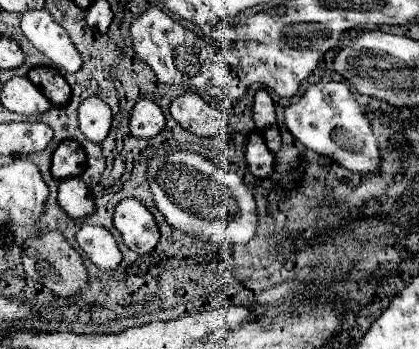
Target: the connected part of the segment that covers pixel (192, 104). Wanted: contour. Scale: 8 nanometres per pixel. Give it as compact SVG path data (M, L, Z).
M186 92L170 104L172 118L196 136L228 136L230 124L216 108L206 104L198 94Z

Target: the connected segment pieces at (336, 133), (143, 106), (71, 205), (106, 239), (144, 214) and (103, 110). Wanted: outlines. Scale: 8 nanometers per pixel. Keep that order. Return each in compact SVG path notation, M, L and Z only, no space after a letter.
M318 82L308 86L304 96L286 108L284 118L292 136L316 154L328 156L356 174L378 172L380 148L372 132L370 118L344 82Z
M138 100L130 114L130 132L138 138L154 138L166 126L166 116L152 100Z
M66 178L60 182L58 204L70 218L86 218L94 212L94 198L80 178Z
M82 224L82 228L76 234L76 240L100 270L116 270L122 262L122 254L114 236L102 226Z
M126 198L116 206L114 226L122 234L124 244L144 256L150 256L160 240L154 216L136 198Z
M92 96L80 104L78 120L80 120L80 130L88 140L102 142L108 136L112 124L112 110L104 100Z

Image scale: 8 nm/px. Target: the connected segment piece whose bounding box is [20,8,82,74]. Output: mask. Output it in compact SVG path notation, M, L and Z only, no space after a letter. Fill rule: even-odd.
M46 8L28 10L22 14L20 22L26 38L52 60L52 64L68 74L78 72L82 68L82 58L66 30L54 22L52 14Z

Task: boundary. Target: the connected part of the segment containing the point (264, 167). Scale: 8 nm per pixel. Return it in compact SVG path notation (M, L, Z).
M252 132L246 142L246 162L254 176L258 178L272 176L274 154L268 150L268 146L264 146L264 138L260 138L260 132Z

